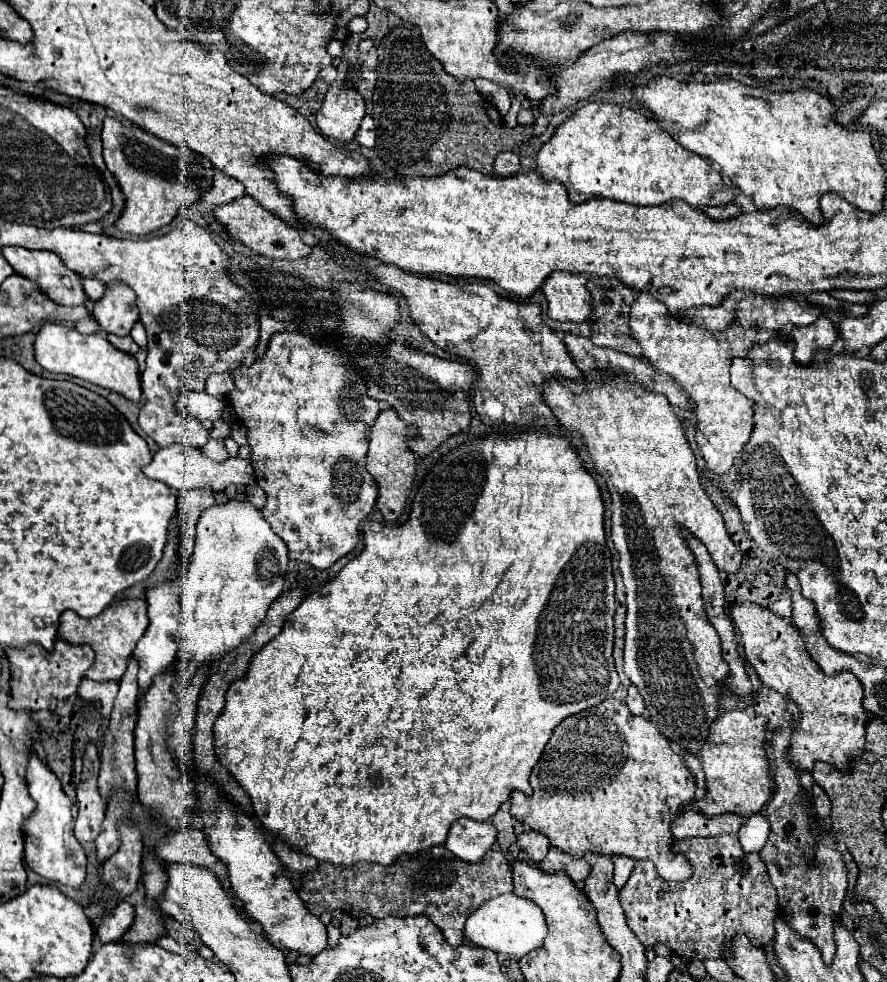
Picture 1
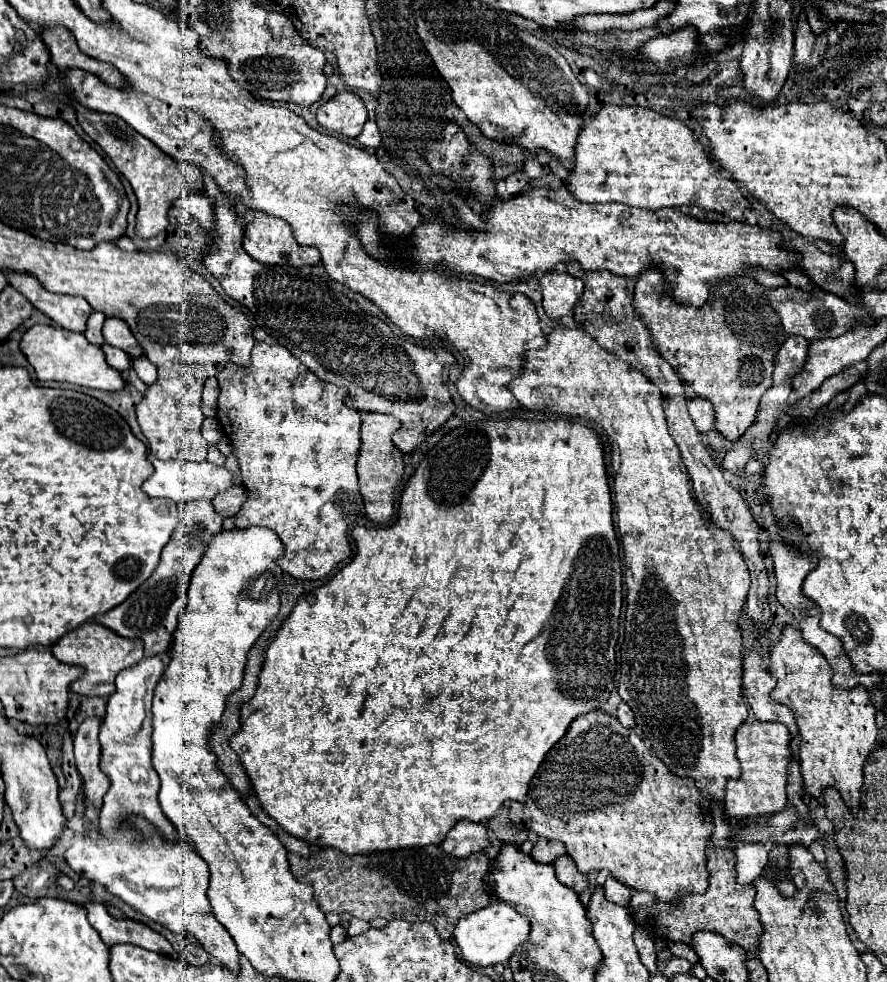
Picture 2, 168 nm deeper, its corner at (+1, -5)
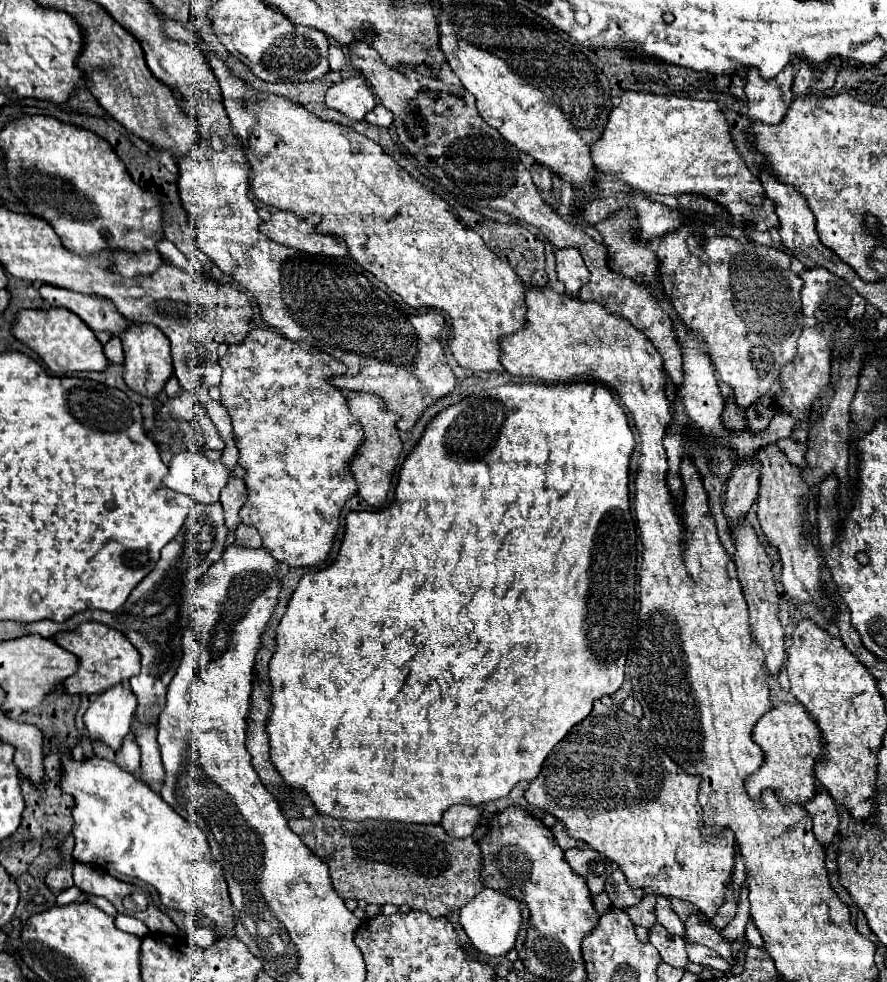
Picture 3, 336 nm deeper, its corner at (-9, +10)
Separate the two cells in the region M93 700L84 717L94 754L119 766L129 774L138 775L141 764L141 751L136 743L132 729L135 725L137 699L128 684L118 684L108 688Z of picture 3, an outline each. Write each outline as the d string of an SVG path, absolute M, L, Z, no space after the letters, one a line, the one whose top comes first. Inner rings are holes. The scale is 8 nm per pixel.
M128 684L108 688L93 700L84 717L90 739L99 739L114 750L119 750L126 734L135 725L137 699Z
M126 734L119 750L114 750L102 740L91 739L94 754L119 766L129 774L138 775L141 764L141 751L136 743L135 734Z

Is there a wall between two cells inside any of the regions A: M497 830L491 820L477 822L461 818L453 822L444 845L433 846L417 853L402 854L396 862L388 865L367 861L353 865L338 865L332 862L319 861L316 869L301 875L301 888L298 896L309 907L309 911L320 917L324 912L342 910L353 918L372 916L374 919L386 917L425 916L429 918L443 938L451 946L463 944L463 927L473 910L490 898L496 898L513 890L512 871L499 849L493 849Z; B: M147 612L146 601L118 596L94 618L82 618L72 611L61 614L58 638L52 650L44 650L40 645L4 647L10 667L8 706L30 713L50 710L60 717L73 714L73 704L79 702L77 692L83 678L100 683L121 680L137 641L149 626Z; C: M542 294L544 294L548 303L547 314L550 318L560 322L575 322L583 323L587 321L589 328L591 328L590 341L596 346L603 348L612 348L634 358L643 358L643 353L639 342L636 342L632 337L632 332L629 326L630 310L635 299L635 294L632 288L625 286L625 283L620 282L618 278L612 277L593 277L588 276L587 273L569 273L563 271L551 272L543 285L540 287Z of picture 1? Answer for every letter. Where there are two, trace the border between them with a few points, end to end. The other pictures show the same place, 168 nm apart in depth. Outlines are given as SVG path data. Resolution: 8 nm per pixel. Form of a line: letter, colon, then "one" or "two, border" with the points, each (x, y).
A: two, border (444, 844), (458, 857), (470, 862), (479, 861), (489, 849), (492, 849)
B: two, border (58, 638), (90, 647), (94, 660), (84, 672), (84, 677)
C: two, border (589, 276), (587, 279), (587, 291), (590, 296), (591, 312), (586, 318), (587, 320)

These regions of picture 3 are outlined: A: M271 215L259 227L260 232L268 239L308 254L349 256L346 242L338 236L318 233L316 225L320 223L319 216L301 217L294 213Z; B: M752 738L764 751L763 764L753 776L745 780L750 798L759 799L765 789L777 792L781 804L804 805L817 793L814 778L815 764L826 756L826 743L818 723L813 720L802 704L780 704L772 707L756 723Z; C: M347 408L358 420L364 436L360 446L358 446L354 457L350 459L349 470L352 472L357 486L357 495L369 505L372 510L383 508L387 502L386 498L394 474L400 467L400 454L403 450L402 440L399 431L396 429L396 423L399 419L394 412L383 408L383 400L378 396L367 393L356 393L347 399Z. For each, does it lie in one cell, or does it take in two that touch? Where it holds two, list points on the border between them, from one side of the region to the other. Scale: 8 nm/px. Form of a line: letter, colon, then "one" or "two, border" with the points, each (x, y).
A: one
B: one
C: one

